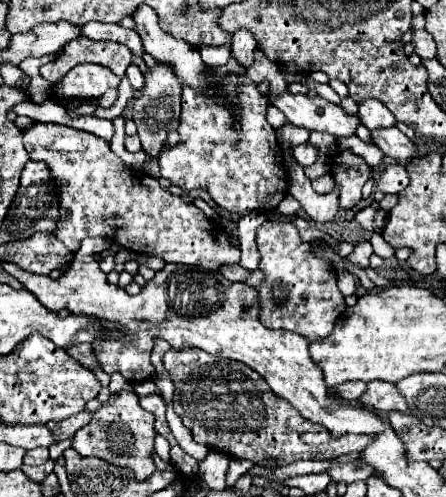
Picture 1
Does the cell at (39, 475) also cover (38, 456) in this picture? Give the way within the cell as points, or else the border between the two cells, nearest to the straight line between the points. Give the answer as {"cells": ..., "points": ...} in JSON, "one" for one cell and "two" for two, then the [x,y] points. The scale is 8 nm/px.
{"cells":"two","points":[[23,464],[28,466],[41,466],[43,465],[43,463],[46,463],[50,459]]}

